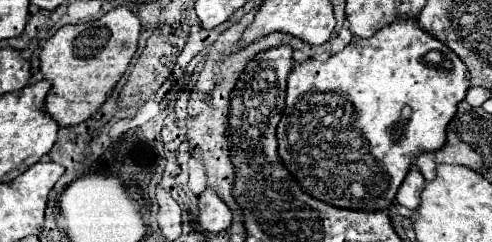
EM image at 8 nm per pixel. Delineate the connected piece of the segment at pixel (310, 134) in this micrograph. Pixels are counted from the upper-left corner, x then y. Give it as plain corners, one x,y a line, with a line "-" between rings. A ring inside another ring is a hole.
398,19
370,39
354,39
326,63
316,59
294,65
284,115
276,127
278,155
304,193
340,209
390,211
396,191
420,153
444,147
446,127
468,91
468,69
456,53
430,37
416,21
-
304,87
334,87
328,93
306,93

